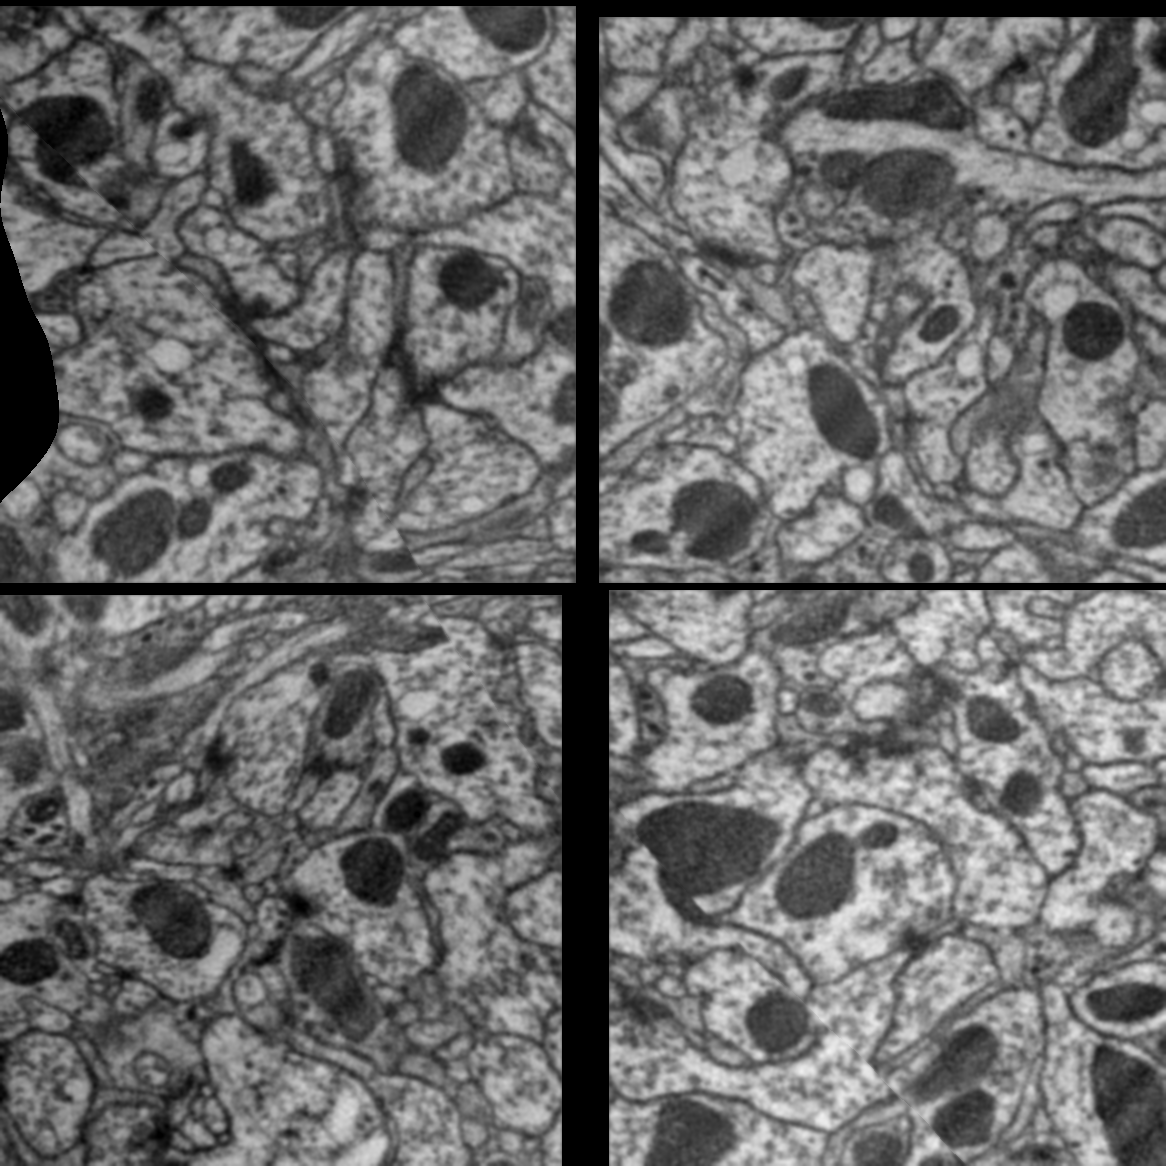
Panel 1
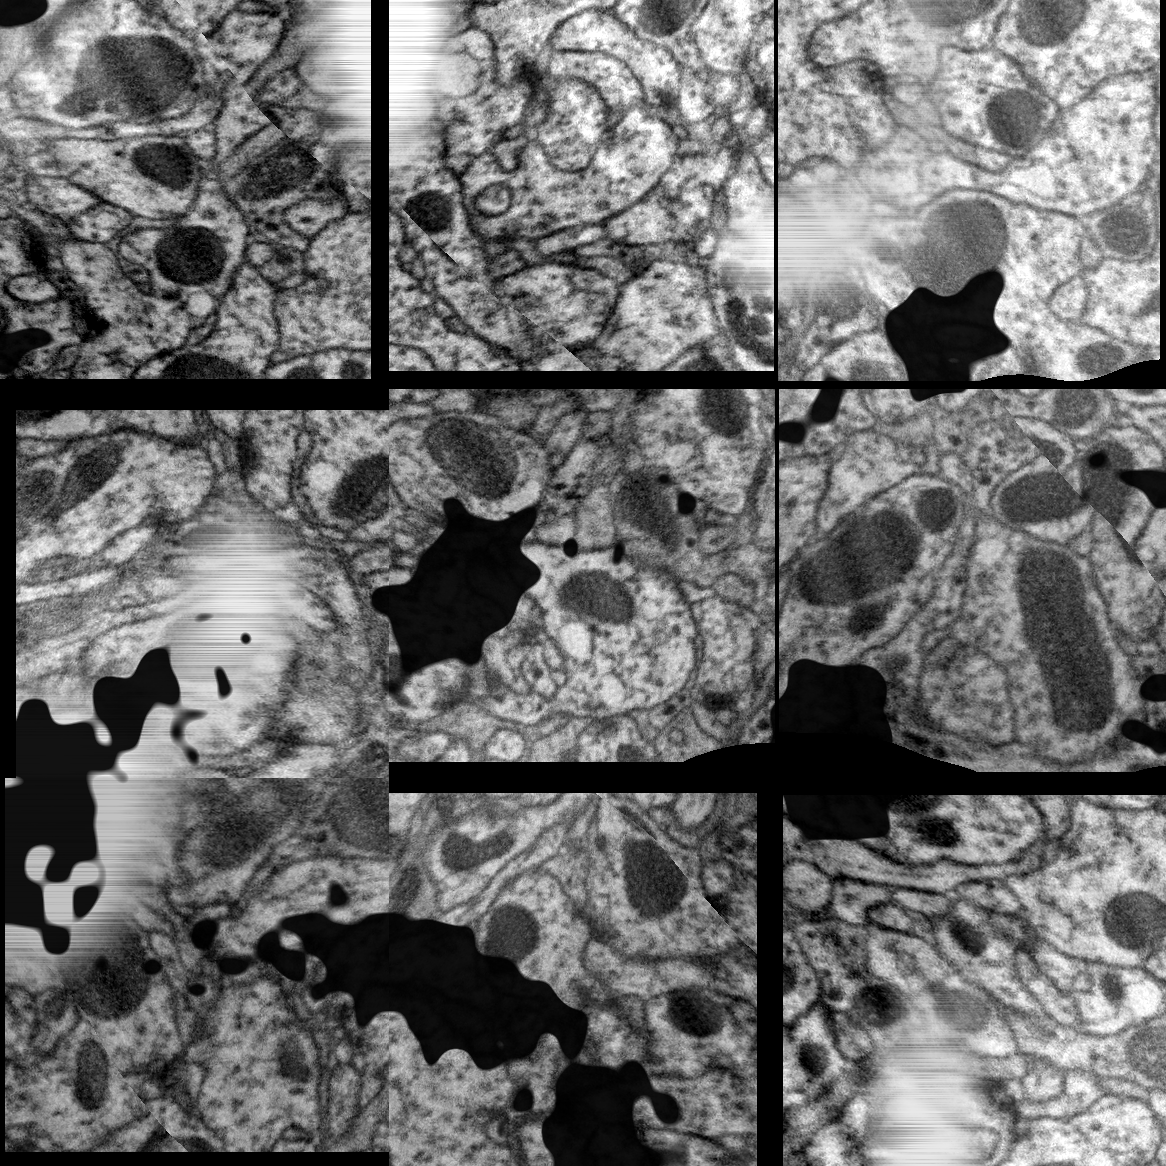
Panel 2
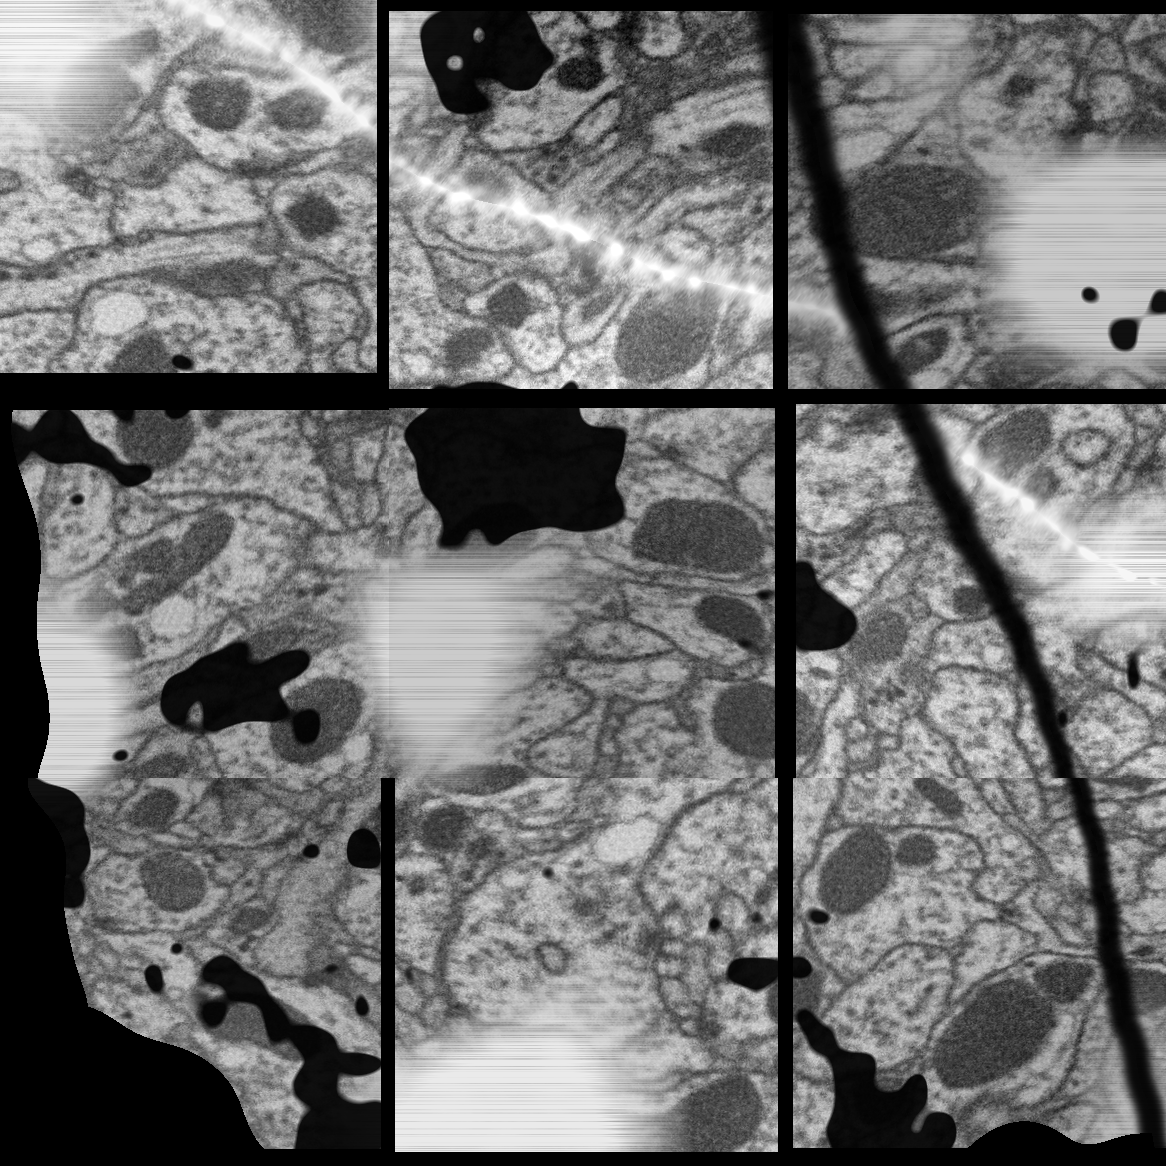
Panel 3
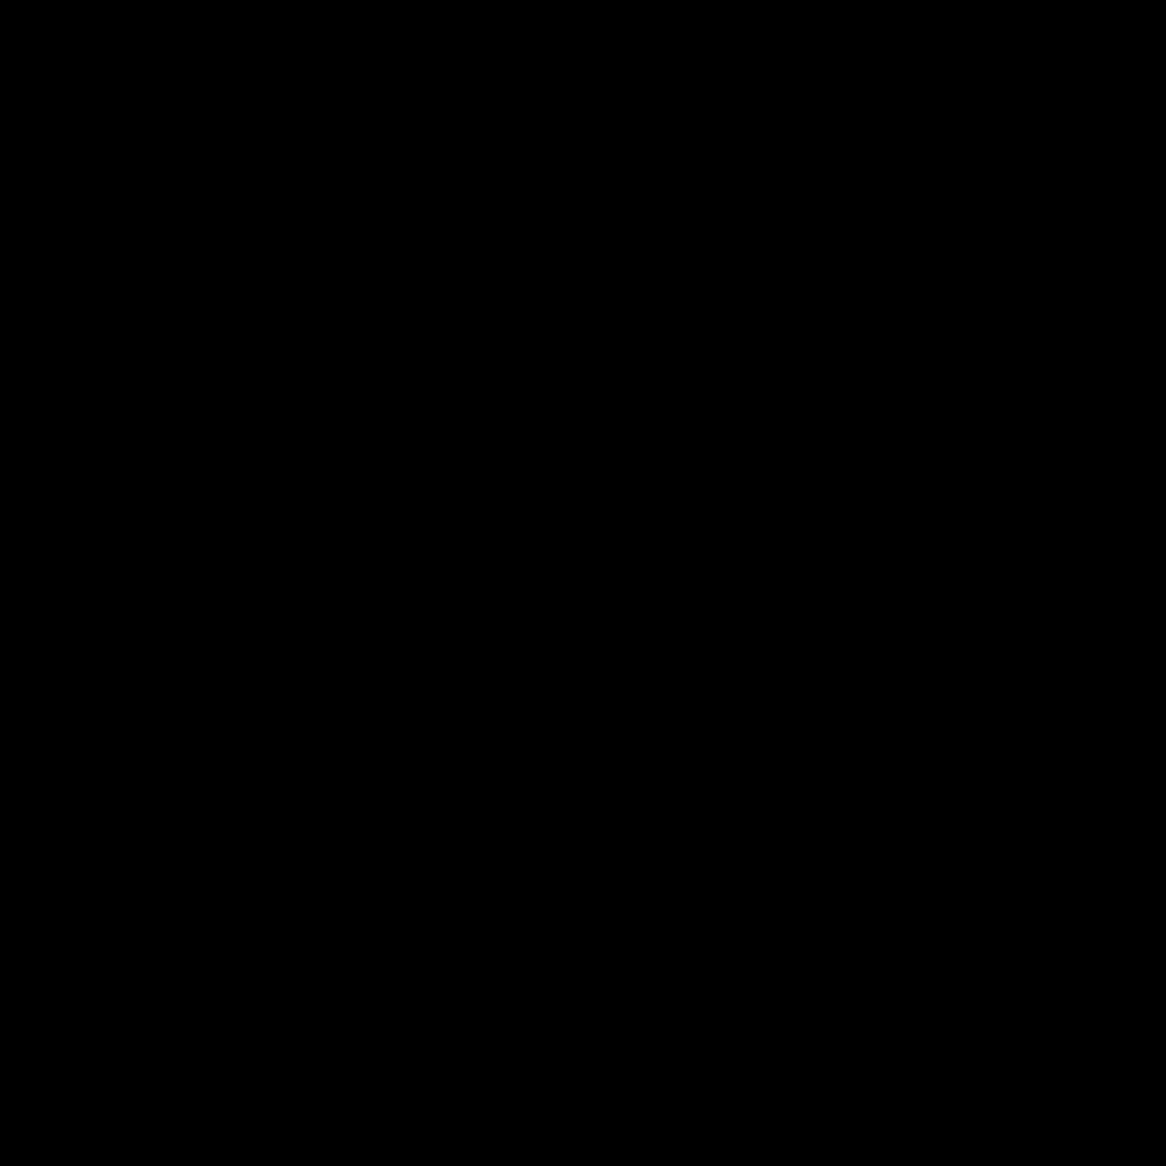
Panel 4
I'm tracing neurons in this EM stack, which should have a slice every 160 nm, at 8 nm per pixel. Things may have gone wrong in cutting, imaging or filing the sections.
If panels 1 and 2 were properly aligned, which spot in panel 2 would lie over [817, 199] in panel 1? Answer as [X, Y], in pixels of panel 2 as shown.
[278, 821]

